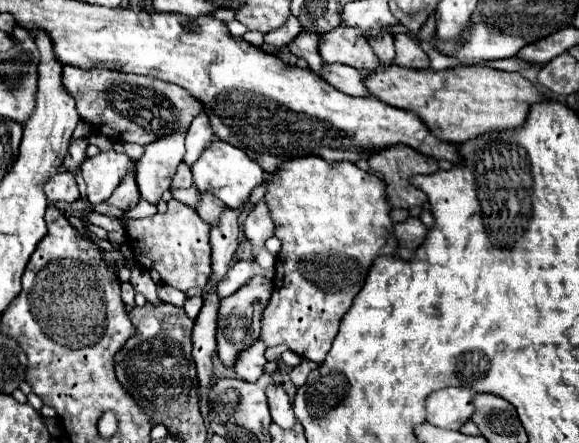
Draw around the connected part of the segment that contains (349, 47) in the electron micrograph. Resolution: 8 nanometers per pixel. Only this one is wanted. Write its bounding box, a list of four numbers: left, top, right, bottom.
[319,25,379,73]

